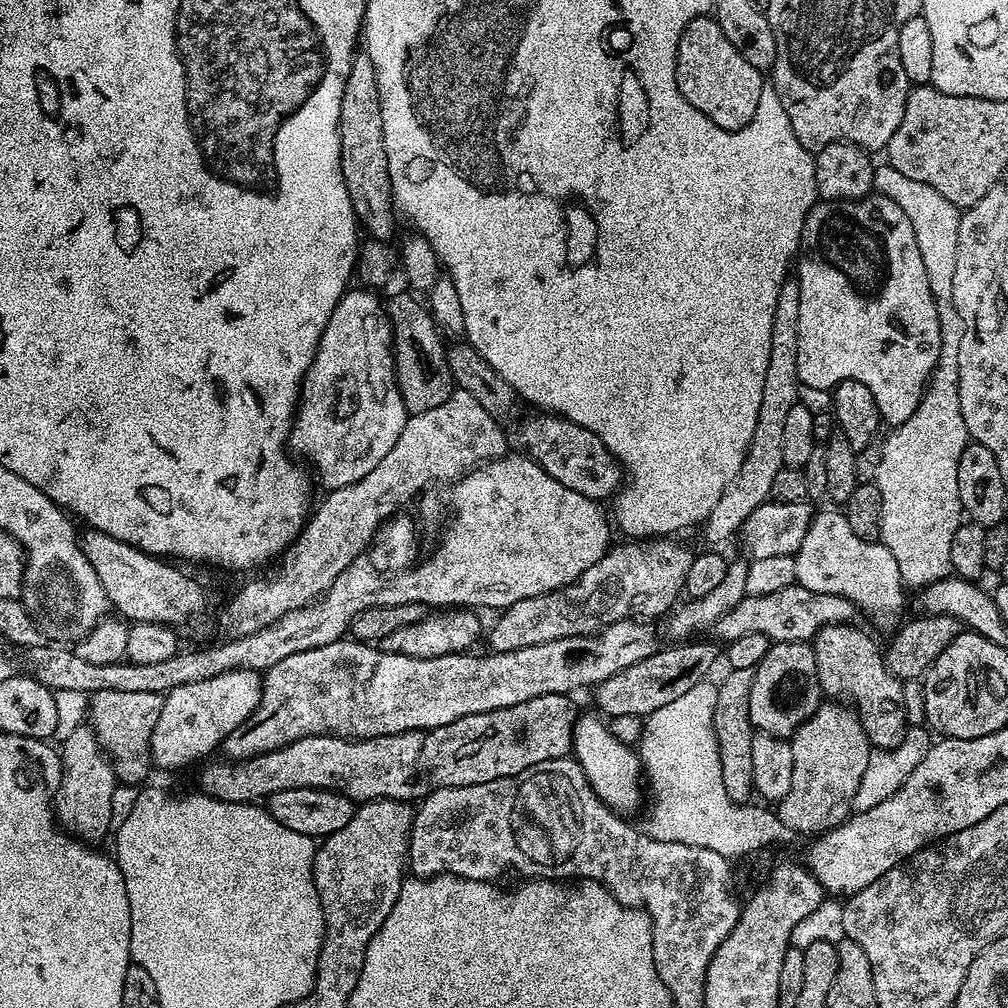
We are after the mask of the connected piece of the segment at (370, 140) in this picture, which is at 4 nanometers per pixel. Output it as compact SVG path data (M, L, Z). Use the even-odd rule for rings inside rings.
M364 50L357 51L356 58L352 61L348 85L342 94L340 165L342 178L346 178L346 190L350 190L350 202L363 231L368 231L373 241L388 242L396 232L398 209L392 198L392 183L386 158L378 74L374 62L370 62L367 51Z

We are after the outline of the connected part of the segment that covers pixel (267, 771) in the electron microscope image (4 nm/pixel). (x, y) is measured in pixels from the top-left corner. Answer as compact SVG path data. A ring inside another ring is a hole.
M542 694L518 706L490 710L486 714L470 714L446 726L431 728L428 732L414 730L402 734L379 736L369 740L347 740L344 736L307 736L290 742L278 750L251 756L248 760L212 764L200 776L199 791L216 800L235 804L250 804L273 796L278 790L291 788L321 788L340 792L353 802L369 800L402 800L419 802L431 792L454 786L474 786L478 782L494 782L503 776L513 776L530 770L542 762L563 760L572 752L572 735L576 730L578 711L567 695Z

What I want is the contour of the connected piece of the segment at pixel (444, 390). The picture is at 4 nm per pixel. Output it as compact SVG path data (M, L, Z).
M403 291L386 300L388 321L392 323L392 351L396 353L396 381L408 413L426 414L426 410L442 406L454 391L448 349L429 309L420 305L411 291Z

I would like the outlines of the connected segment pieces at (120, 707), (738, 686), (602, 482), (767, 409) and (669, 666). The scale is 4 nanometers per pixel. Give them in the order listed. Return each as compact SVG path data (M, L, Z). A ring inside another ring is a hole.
M98 690L91 693L88 701L88 720L112 761L112 769L121 785L140 786L151 772L154 772L150 736L158 723L158 714L162 714L164 696L146 690Z
M733 668L725 673L724 681L716 684L718 702L714 702L714 738L720 751L726 794L730 794L734 804L747 804L754 796L754 761L750 758L750 753L754 751L754 729L750 722L750 689L754 687L754 671L751 668Z
M536 414L517 426L520 444L525 453L554 478L554 482L562 482L566 490L574 490L574 494L582 494L591 500L608 502L619 493L622 487L622 469L609 448L598 438L598 434L590 434L582 426L555 414Z
M787 280L784 282L783 286L781 286L779 290L779 296L778 296L778 303L775 307L775 314L774 314L774 323L771 327L771 348L770 348L770 362L767 363L766 368L766 379L763 383L763 394L762 394L762 403L759 407L758 412L758 422L755 423L754 428L754 438L751 439L751 444L748 447L748 456L743 460L743 466L742 470L738 473L736 476L735 482L732 484L732 486L728 487L727 490L723 494L723 498L721 498L717 504L717 506L714 506L711 508L711 514L708 517L705 517L705 523L703 525L702 531L704 531L704 540L706 542L705 547L712 552L716 553L722 553L724 555L727 555L728 553L731 553L732 548L732 542L734 540L734 534L736 535L743 529L744 522L746 518L750 516L754 512L754 510L757 508L757 506L762 505L764 503L767 503L767 500L771 497L771 492L774 484L775 475L778 474L779 470L782 467L785 467L784 459L782 458L783 453L783 426L786 423L787 415L790 412L790 410L793 409L794 405L796 403L799 403L800 396L798 396L798 390L801 391L802 385L800 382L800 379L798 378L798 364L797 364L797 358L798 358L798 315L799 315L799 307L798 307L798 286L794 280Z
M706 641L676 642L673 648L661 647L650 654L642 662L634 662L634 666L626 666L626 670L618 670L606 682L597 684L594 689L596 704L605 717L611 718L622 714L634 714L647 718L654 710L662 710L662 706L682 698L694 686L705 683L716 664L716 648Z

